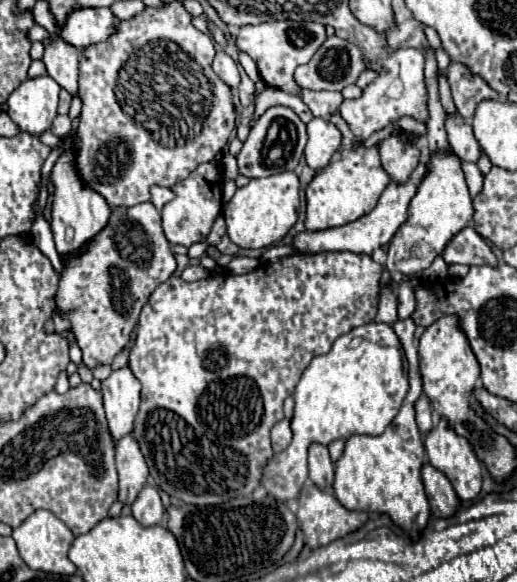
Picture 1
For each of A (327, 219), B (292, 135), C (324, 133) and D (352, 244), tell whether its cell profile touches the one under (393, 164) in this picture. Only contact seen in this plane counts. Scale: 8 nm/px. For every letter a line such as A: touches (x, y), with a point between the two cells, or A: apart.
A: touches (382, 165)
B: apart
C: apart
D: touches (408, 175)

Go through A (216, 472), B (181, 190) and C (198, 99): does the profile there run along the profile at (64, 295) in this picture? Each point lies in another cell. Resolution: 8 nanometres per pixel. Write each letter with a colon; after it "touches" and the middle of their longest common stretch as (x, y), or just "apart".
A: touches (151, 294)
B: touches (163, 230)
C: touches (130, 206)

